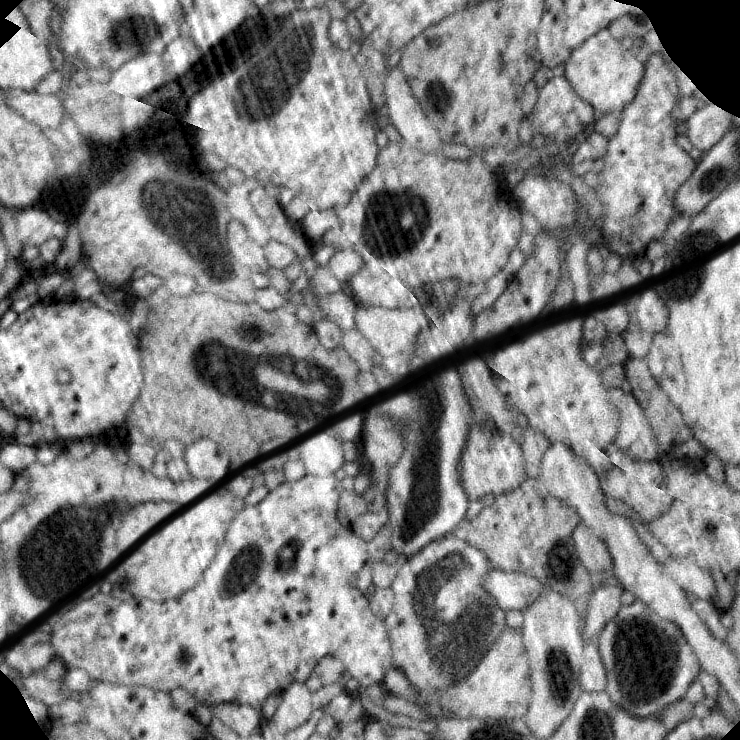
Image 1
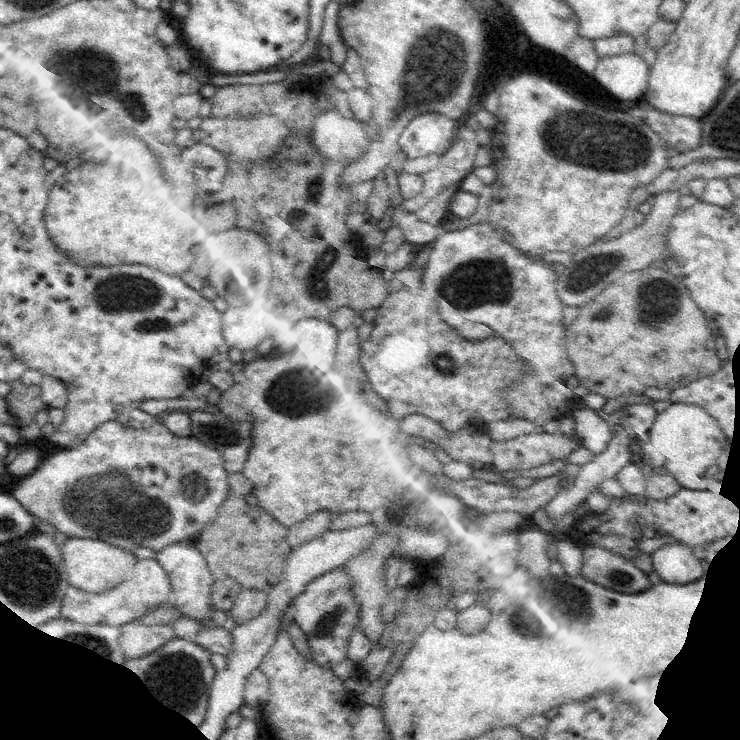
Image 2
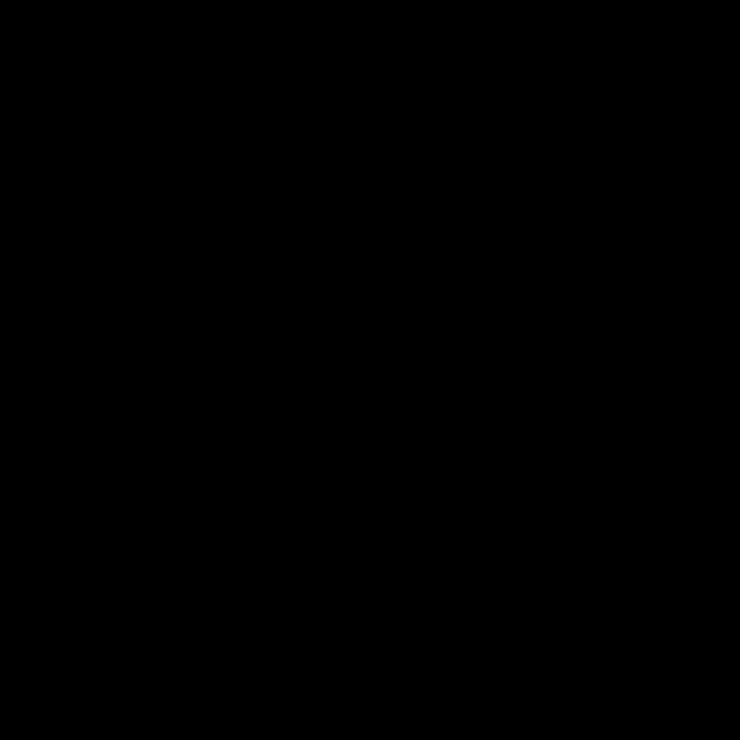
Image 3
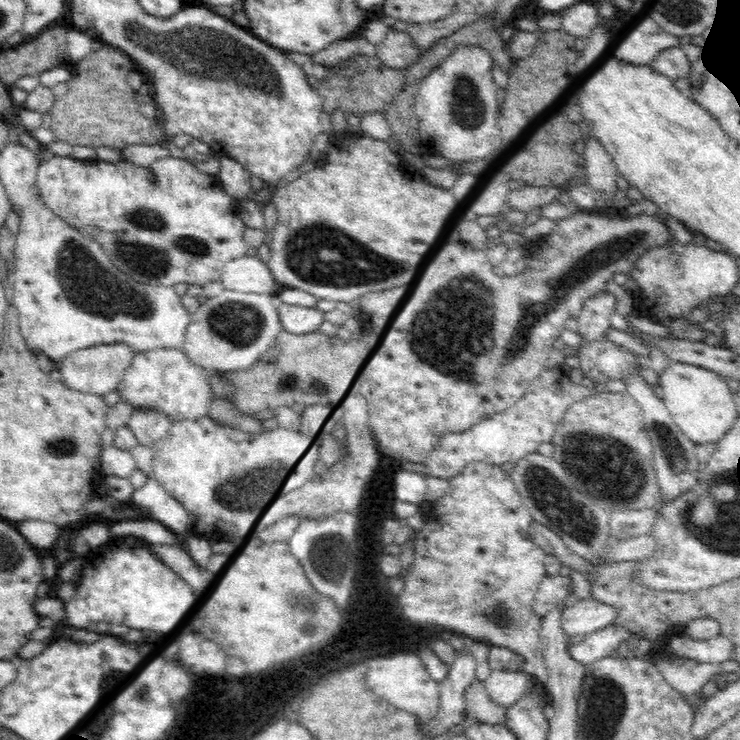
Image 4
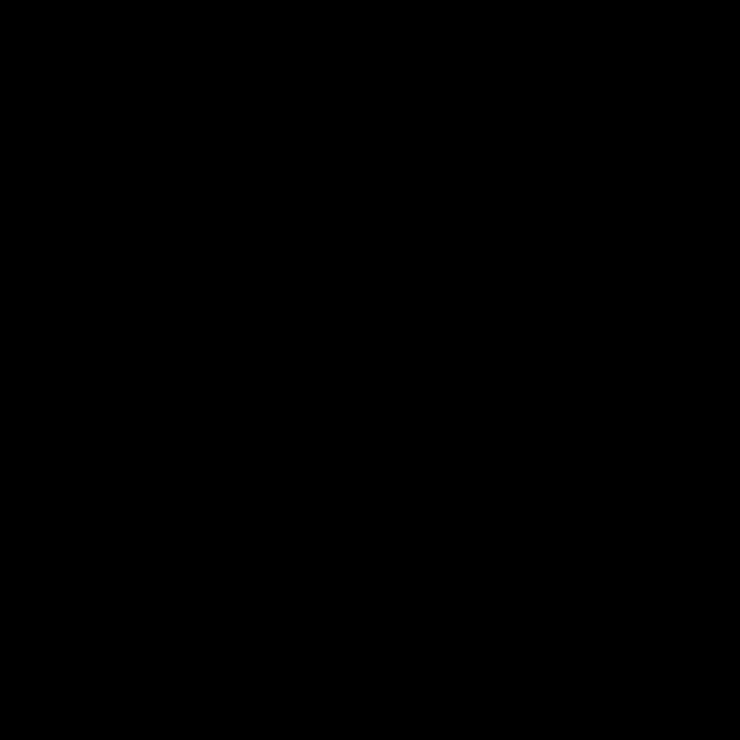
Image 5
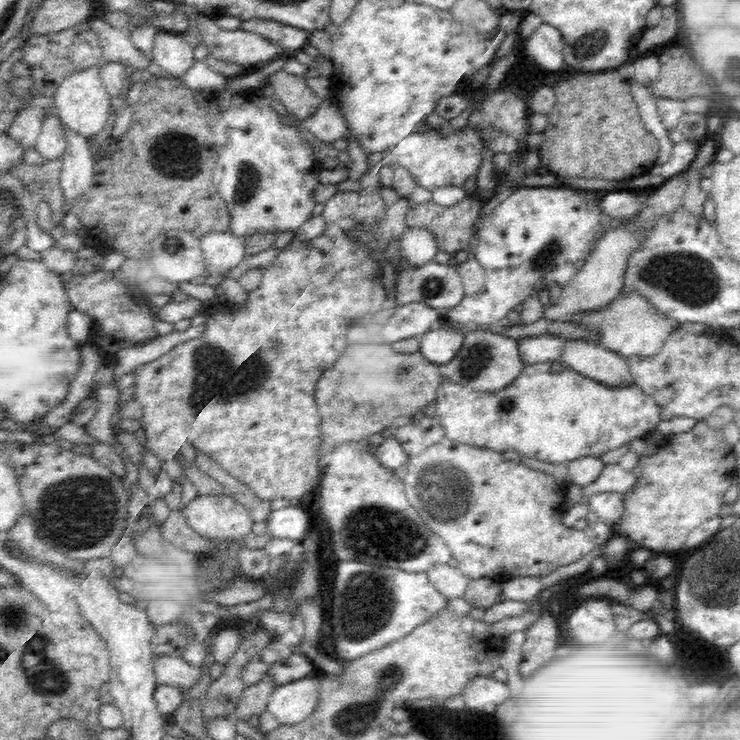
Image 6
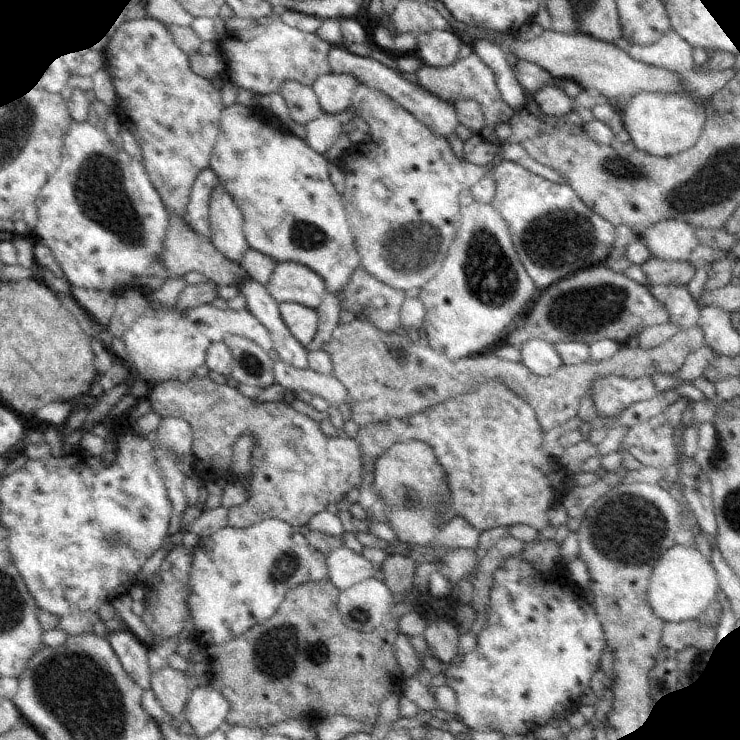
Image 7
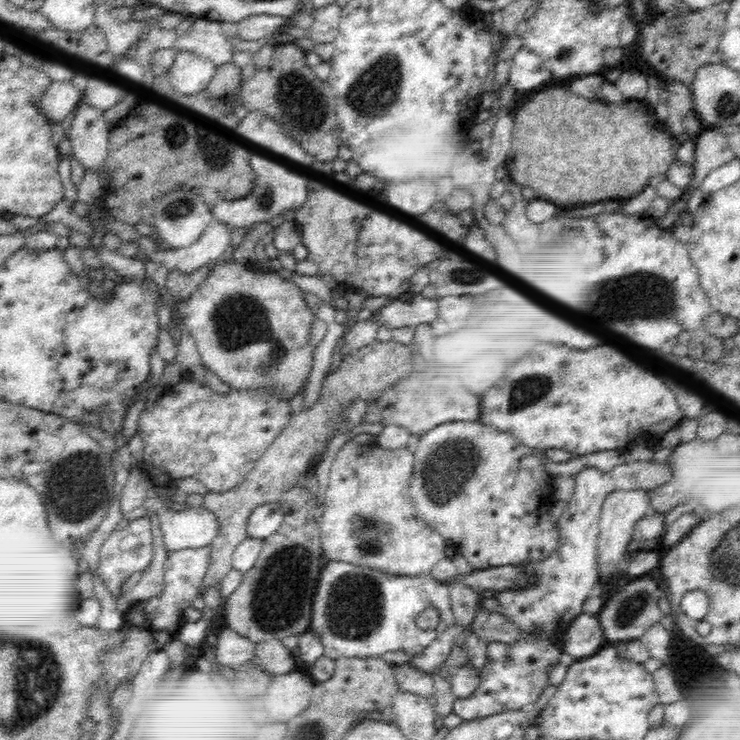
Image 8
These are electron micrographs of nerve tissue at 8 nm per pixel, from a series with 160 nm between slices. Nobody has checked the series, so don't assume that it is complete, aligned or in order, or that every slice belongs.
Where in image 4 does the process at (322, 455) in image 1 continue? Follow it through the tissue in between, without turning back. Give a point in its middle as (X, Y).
(248, 274)

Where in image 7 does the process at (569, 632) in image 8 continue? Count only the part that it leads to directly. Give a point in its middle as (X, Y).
(438, 47)

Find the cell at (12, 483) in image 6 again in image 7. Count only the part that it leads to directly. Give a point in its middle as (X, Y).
(684, 584)

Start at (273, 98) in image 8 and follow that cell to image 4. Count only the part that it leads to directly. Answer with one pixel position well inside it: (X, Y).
(396, 50)

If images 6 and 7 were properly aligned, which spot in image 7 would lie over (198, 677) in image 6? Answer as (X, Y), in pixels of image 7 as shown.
(714, 325)

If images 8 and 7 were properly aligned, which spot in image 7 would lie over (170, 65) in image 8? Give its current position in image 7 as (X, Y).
(211, 721)

